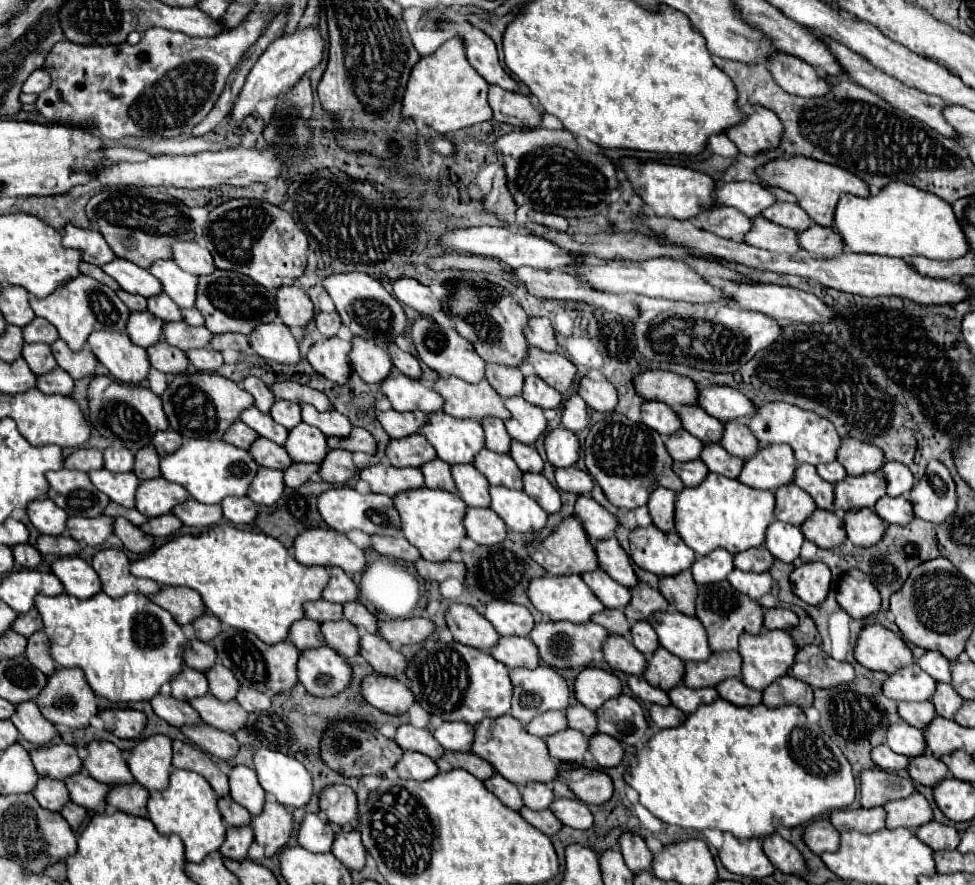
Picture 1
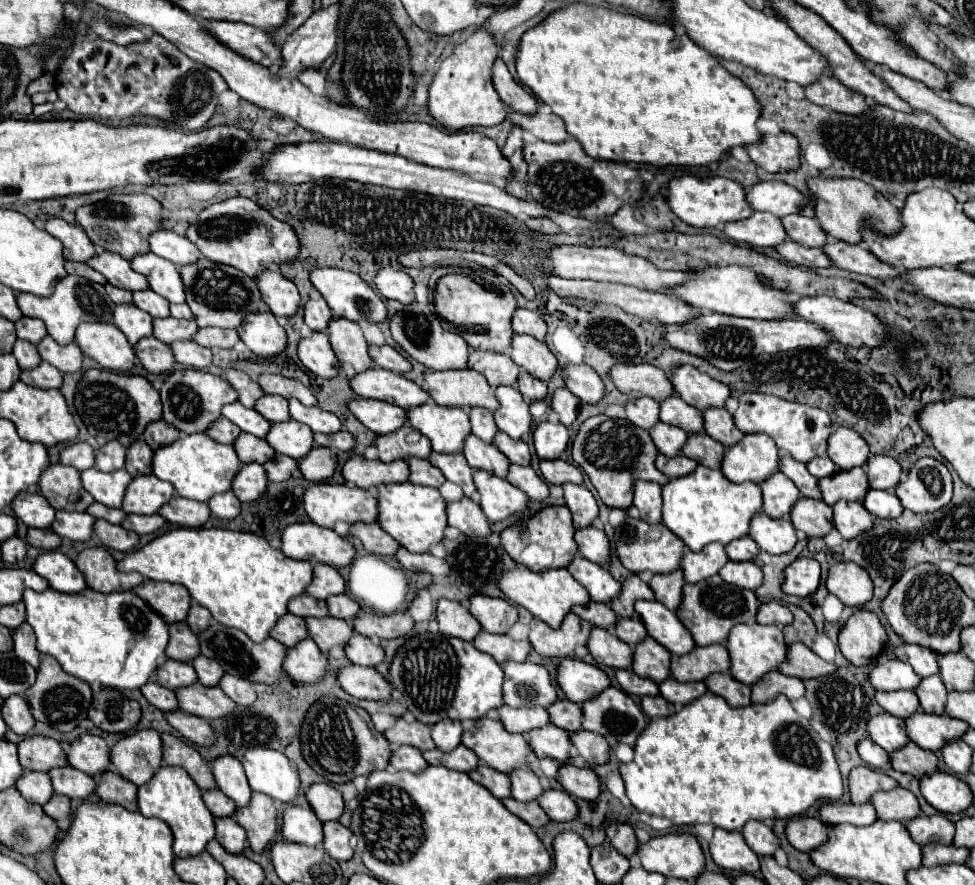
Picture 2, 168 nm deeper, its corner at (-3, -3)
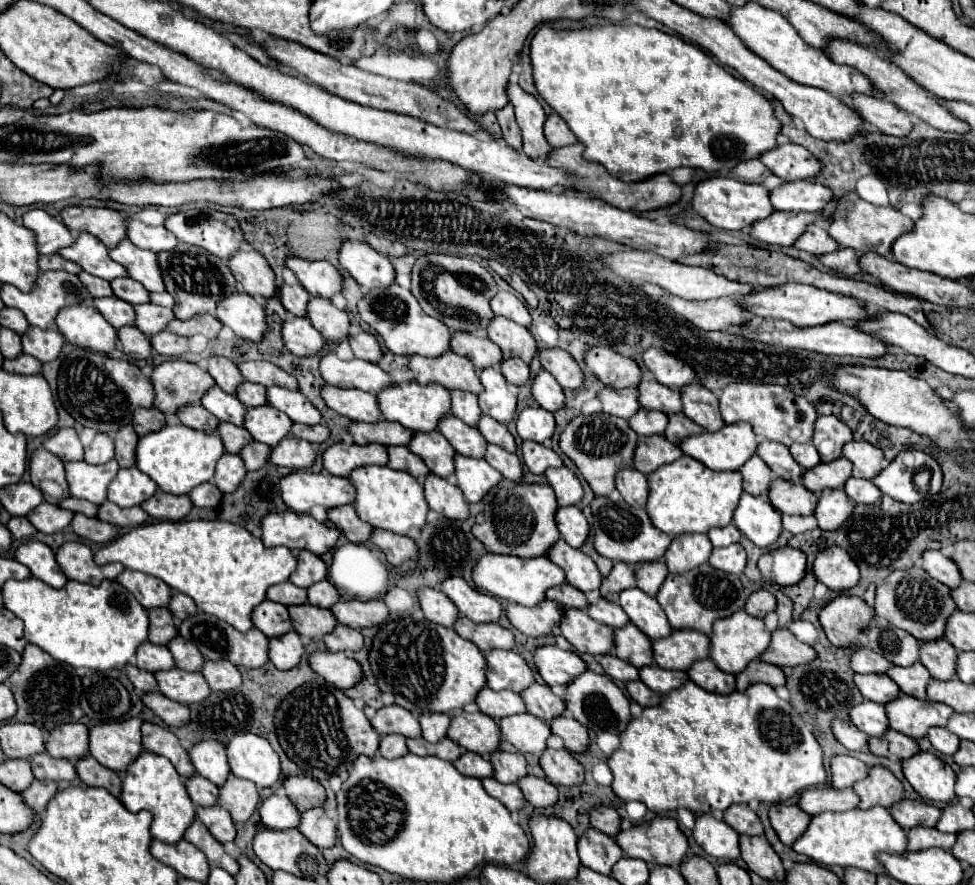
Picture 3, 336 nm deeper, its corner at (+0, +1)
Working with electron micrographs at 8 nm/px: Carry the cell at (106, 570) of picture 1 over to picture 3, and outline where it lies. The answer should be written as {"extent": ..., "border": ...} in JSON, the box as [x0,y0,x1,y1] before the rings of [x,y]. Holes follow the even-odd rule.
{"extent":[57,543,105,585],"border":[[[65,543],[57,551],[57,563],[61,565],[67,579],[99,585],[105,575],[103,569],[95,563],[93,551],[85,543]]]}

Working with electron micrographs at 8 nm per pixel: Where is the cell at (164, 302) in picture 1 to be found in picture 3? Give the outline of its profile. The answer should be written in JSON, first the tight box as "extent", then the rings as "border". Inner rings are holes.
{"extent":[111,277,151,305],"border":[[[131,277],[115,279],[111,285],[113,285],[113,293],[131,305],[141,305],[151,301],[151,293],[139,281],[133,281]]]}

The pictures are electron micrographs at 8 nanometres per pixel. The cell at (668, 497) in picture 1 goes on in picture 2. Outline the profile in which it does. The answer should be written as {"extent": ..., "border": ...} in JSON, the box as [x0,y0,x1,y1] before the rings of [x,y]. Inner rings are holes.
{"extent":[634,481,662,523],"border":[[[636,481],[634,485],[634,505],[640,517],[648,523],[662,521],[662,487],[650,481]]]}

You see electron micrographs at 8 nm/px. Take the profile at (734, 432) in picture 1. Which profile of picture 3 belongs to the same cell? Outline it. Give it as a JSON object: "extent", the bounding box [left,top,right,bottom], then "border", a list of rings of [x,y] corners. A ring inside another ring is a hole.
{"extent":[681,385,725,431],"border":[[[689,385],[681,389],[683,413],[701,425],[705,431],[717,431],[725,423],[719,413],[719,399],[703,385]]]}

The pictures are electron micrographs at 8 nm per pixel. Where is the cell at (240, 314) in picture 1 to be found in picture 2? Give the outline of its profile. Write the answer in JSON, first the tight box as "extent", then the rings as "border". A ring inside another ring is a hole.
{"extent":[180,257,266,329],"border":[[[200,257],[200,261],[180,267],[180,277],[184,281],[186,303],[198,327],[232,327],[234,329],[242,323],[242,319],[248,313],[266,309],[260,299],[256,279],[240,273],[230,265],[220,265],[220,263],[208,261],[206,257]]]}

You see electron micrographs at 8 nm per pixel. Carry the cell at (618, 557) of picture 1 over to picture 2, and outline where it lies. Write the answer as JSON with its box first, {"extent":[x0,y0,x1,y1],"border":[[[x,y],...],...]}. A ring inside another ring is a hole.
{"extent":[574,525,610,565],"border":[[[588,525],[588,529],[576,529],[574,541],[578,545],[578,553],[592,563],[608,565],[610,561],[610,543],[602,529]]]}

